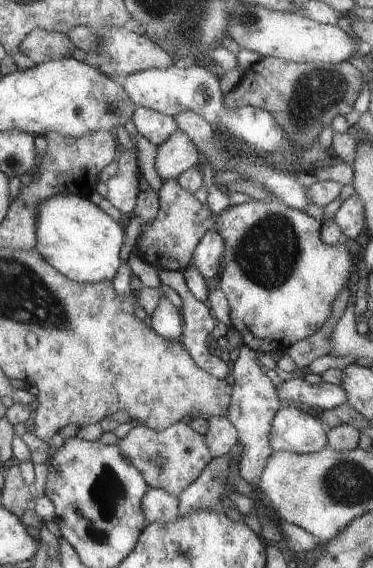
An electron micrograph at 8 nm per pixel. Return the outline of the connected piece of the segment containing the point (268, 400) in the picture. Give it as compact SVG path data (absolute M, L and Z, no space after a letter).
M241 345L239 356L233 363L231 376L233 376L233 382L235 383L232 386L232 402L228 406L226 417L238 430L238 437L243 446L240 454L241 460L238 462L239 474L245 482L248 482L254 488L250 495L255 502L255 513L261 521L270 519L278 523L280 520L276 516L275 510L269 506L268 502L263 500L258 488L260 476L272 453L269 446L272 420L275 413L283 406L278 397L276 386L273 385L273 382L265 373L266 370L257 359L256 352L247 345Z

